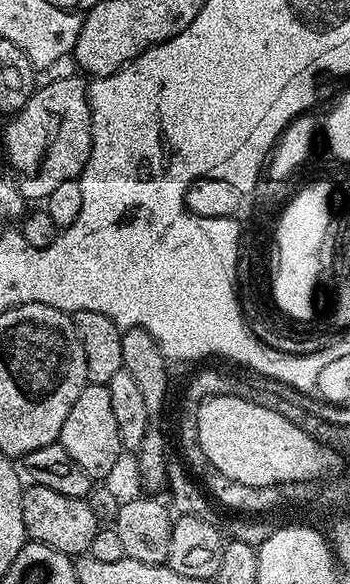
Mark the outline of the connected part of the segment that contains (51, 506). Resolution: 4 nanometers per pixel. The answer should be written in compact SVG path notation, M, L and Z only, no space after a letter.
M30 485L22 492L22 520L27 540L52 545L60 553L71 557L82 557L92 545L92 537L100 529L100 520L92 513L86 499L64 497L64 493L55 493L53 489L44 489L44 485Z

